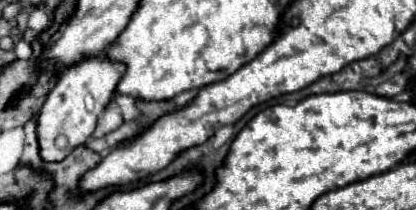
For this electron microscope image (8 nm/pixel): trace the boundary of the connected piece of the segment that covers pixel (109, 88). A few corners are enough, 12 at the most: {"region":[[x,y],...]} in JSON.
{"region":[[122,64],[64,70],[36,122],[40,158],[82,146],[114,98]]}

